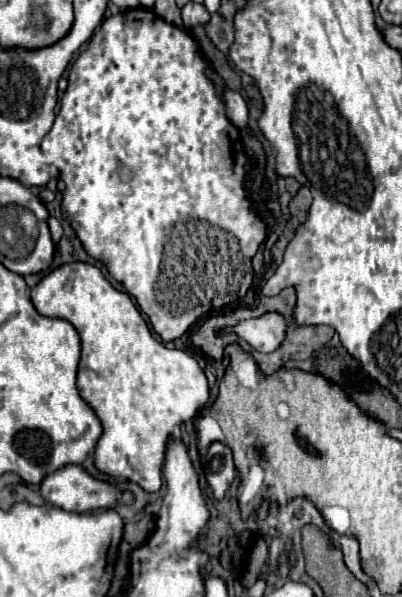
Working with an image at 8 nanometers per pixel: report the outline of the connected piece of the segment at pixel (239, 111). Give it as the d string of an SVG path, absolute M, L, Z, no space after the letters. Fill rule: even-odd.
M223 87L223 99L227 107L227 119L235 127L247 127L247 105L243 97L237 91L229 91L227 87Z

